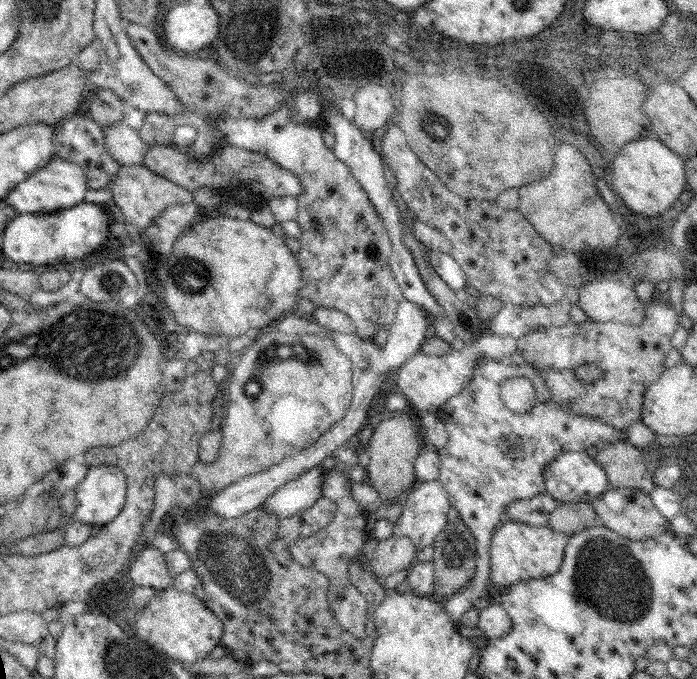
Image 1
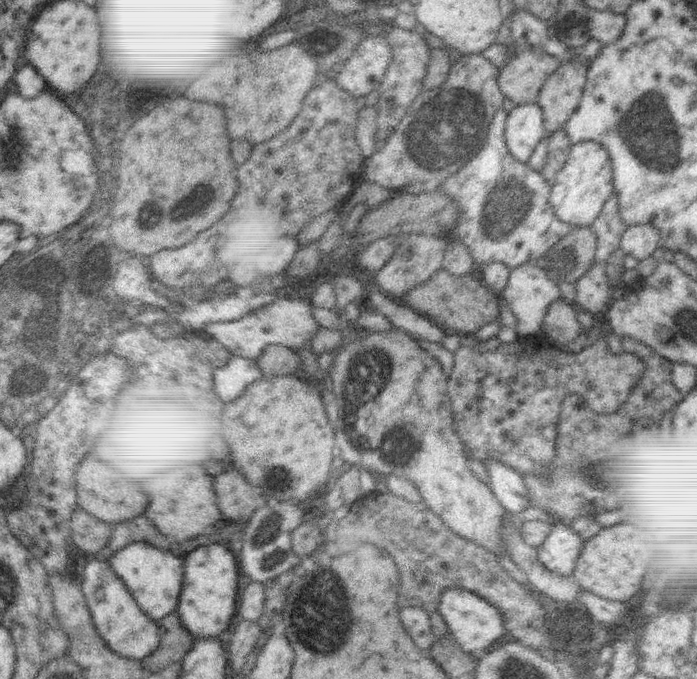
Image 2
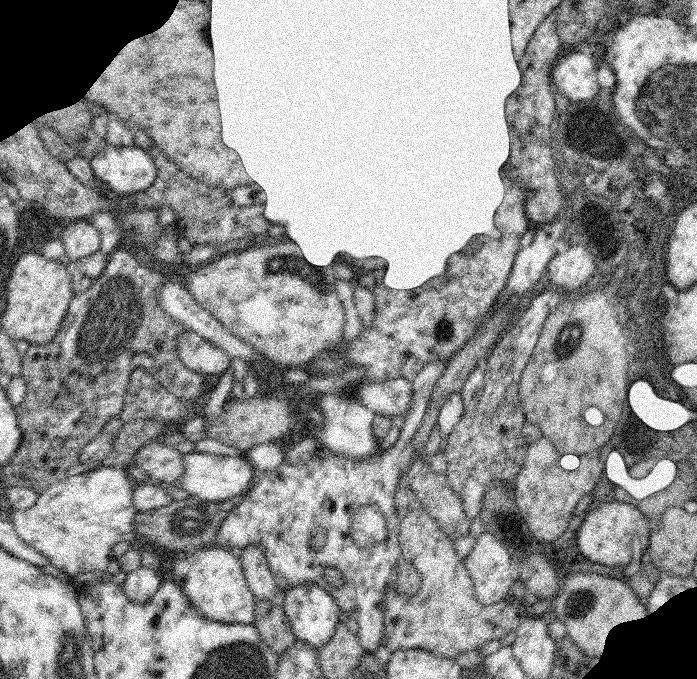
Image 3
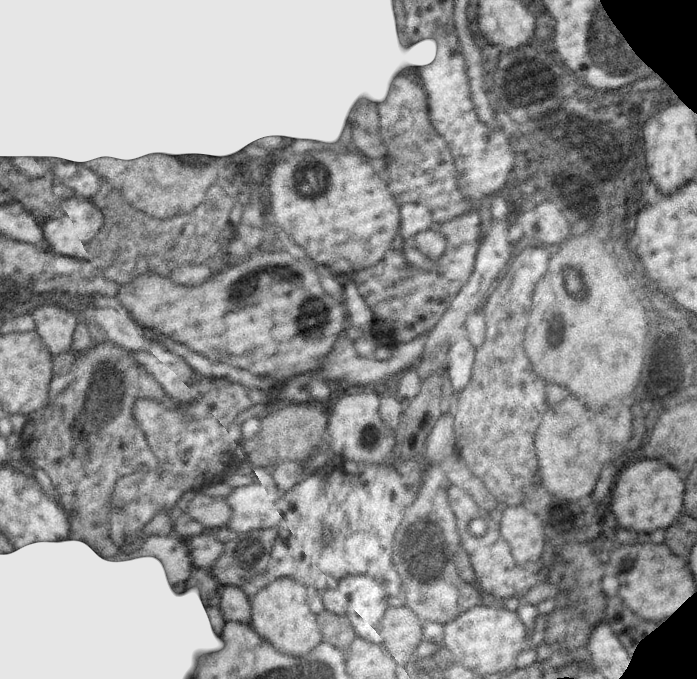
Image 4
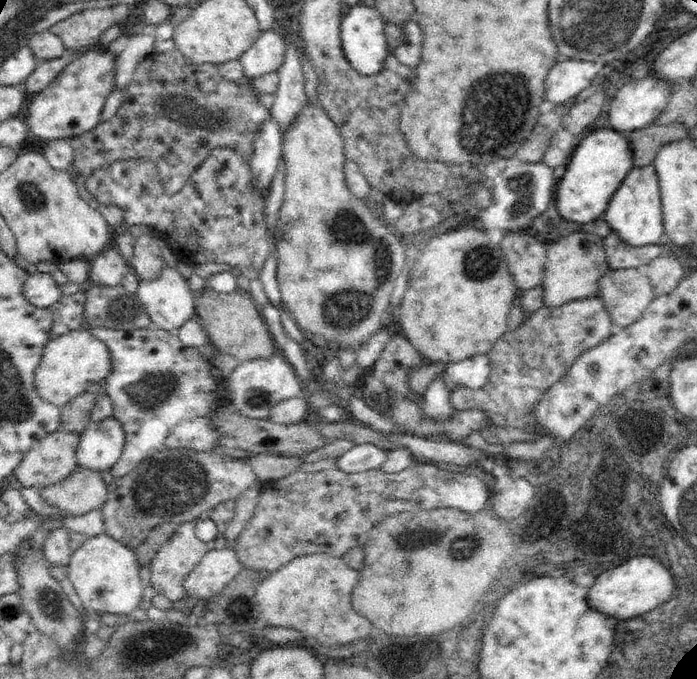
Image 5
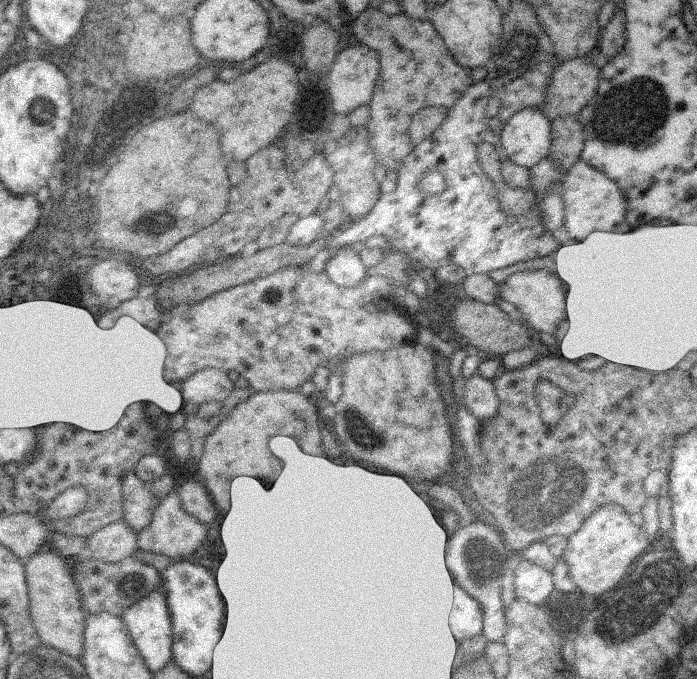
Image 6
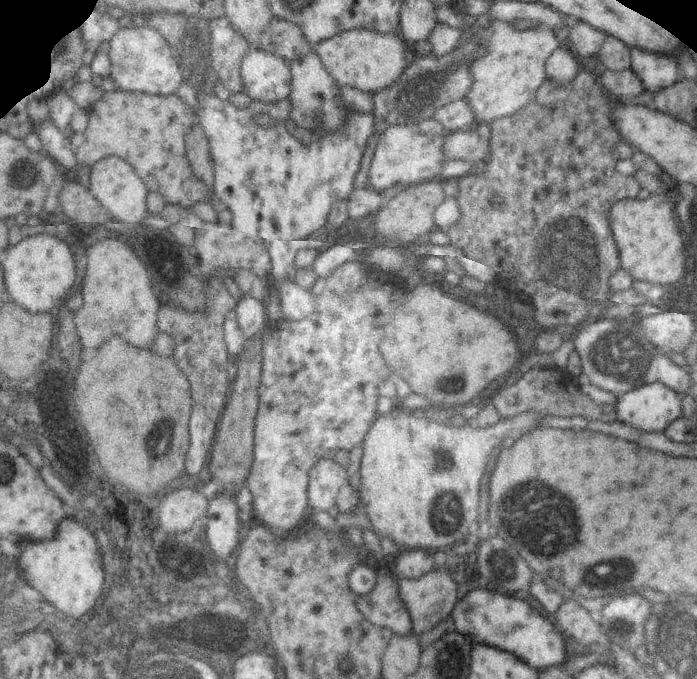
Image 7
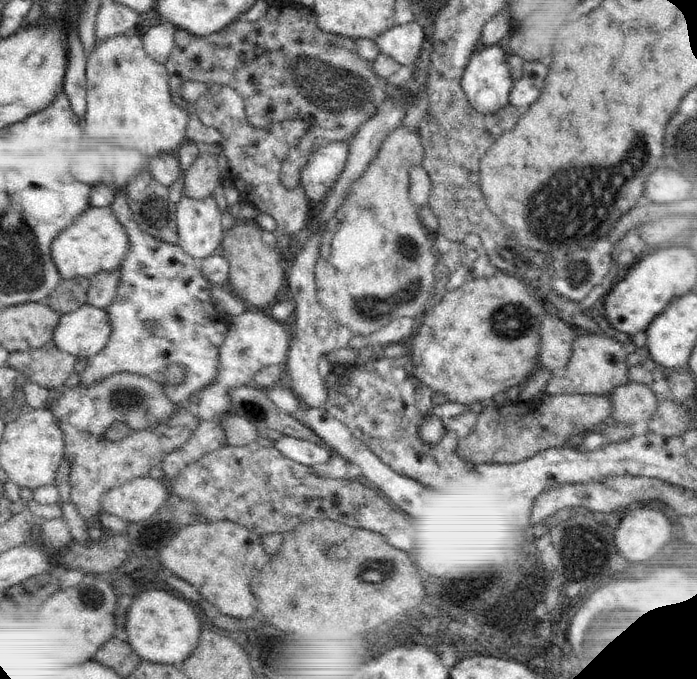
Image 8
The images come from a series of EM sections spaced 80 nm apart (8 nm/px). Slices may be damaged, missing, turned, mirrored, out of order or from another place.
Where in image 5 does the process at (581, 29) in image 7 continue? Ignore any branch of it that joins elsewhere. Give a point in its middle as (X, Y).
(5, 101)

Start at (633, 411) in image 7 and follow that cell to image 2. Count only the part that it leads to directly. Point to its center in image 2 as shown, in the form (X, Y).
(475, 623)

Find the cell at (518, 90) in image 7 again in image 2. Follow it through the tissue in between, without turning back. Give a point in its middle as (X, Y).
(684, 322)

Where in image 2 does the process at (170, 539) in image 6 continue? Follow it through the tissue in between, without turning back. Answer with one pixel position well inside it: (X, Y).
(184, 510)

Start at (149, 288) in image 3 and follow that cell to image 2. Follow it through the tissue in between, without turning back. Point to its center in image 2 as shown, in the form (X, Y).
(611, 471)

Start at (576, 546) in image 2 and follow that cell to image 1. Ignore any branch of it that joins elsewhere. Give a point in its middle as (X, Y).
(147, 570)

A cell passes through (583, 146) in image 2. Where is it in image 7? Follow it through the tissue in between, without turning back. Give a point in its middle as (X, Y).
(370, 61)

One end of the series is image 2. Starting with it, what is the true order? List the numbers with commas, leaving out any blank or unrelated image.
2, 5, 4, 8, 1, 3, 6, 7

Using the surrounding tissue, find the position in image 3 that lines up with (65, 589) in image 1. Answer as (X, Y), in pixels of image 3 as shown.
(21, 177)

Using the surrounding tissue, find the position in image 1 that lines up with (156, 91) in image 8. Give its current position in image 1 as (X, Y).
(395, 651)

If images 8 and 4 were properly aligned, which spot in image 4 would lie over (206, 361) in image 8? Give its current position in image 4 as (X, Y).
(378, 471)

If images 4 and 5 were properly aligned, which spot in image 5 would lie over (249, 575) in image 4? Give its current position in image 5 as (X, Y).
(99, 313)

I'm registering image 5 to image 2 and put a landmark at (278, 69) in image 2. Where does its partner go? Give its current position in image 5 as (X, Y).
(283, 607)

